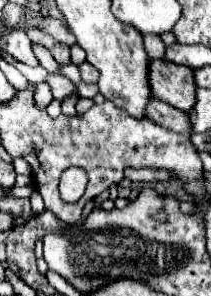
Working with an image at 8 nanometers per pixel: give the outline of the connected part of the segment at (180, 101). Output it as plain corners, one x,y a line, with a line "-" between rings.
161,59
151,61
149,65
149,83
153,97
189,113
191,107
195,105
195,77
193,69
185,65
175,65
175,63
165,63

